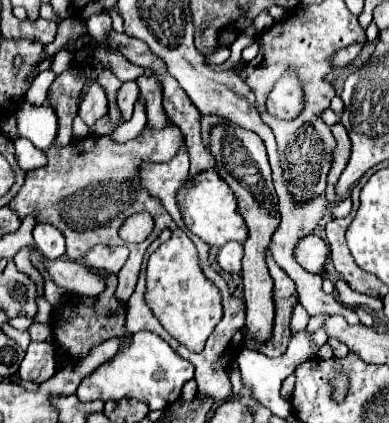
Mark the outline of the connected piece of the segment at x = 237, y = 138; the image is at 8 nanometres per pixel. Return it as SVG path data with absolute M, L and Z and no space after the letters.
M230 122L216 126L214 134L210 136L210 152L216 158L216 172L228 186L234 190L238 198L238 212L246 220L248 226L248 240L244 242L244 260L242 260L242 278L244 278L244 302L246 302L246 332L258 342L266 342L272 338L272 324L274 324L274 282L268 274L266 266L266 252L270 246L270 238L280 224L278 212L278 196L272 184L272 170L266 158L266 150L262 140L240 126L232 126Z

